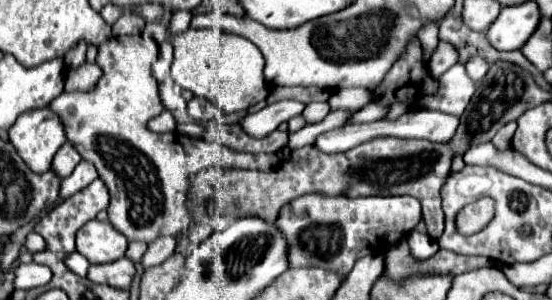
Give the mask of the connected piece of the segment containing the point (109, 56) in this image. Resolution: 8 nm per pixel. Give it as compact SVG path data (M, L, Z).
M125 36L125 38L111 38L109 42L99 46L97 64L103 70L103 76L99 82L87 90L87 92L63 92L55 102L51 102L49 108L55 110L63 118L63 124L67 126L67 140L75 142L79 146L79 154L87 162L91 162L99 178L105 182L111 194L111 204L107 208L109 222L113 228L117 228L121 234L125 234L131 240L141 242L153 242L159 236L179 236L181 232L189 230L193 226L193 216L189 212L189 188L191 188L191 176L199 170L215 166L217 170L273 170L279 164L277 154L249 154L249 152L235 152L227 146L221 146L217 142L207 142L202 138L193 141L191 146L177 146L175 134L155 134L147 130L147 122L153 116L159 116L163 112L163 102L159 98L157 82L151 74L151 64L157 60L157 44L155 40L149 40L145 36Z

